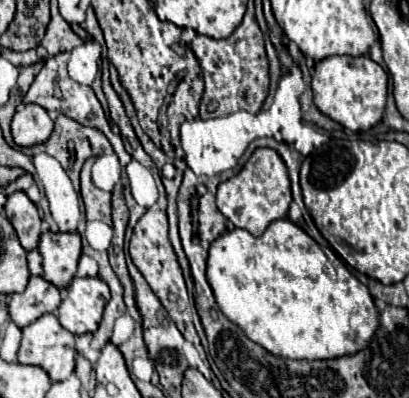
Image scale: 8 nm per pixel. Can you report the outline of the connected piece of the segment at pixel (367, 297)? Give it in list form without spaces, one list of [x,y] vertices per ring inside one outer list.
[[[278,219],[274,223],[270,223],[270,227],[260,235],[260,237],[254,237],[250,235],[246,229],[234,229],[234,231],[226,231],[224,235],[220,235],[212,245],[210,245],[210,251],[208,251],[208,269],[206,269],[206,275],[208,275],[208,283],[214,291],[214,297],[216,297],[216,303],[218,307],[222,309],[222,313],[232,321],[236,323],[246,335],[250,341],[262,345],[266,351],[270,351],[272,355],[278,355],[278,357],[286,357],[286,359],[308,359],[308,361],[314,361],[314,359],[338,359],[338,357],[344,357],[344,355],[356,355],[358,351],[366,349],[374,337],[374,333],[380,329],[380,313],[374,305],[374,299],[368,291],[366,285],[362,285],[350,271],[348,271],[345,263],[341,261],[340,257],[331,249],[322,248],[308,233],[304,233],[300,227],[296,227],[292,221],[288,219]]]

